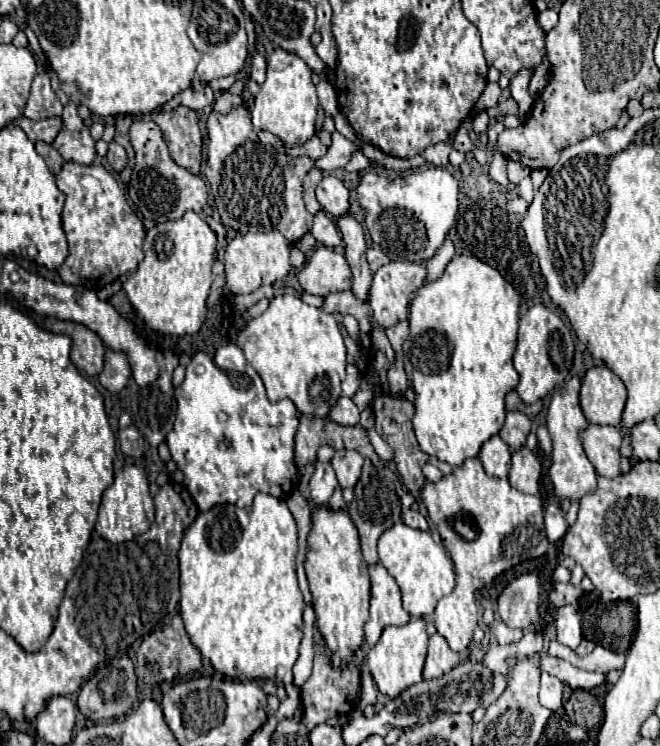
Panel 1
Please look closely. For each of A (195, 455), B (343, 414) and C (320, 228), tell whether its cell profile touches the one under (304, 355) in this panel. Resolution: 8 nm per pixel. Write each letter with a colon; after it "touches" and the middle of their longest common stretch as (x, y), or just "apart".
A: touches (265, 388)
B: touches (333, 406)
C: apart

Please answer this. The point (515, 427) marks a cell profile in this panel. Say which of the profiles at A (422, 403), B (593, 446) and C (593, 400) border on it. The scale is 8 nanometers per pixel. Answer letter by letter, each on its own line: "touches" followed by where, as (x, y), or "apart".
A: touches (503, 423)
B: apart
C: apart

